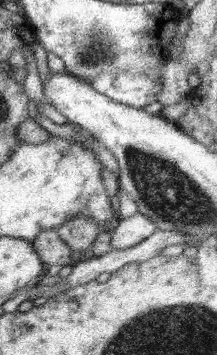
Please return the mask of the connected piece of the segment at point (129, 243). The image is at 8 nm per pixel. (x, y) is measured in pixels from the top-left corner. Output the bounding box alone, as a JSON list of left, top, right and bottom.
[110,211,158,249]

